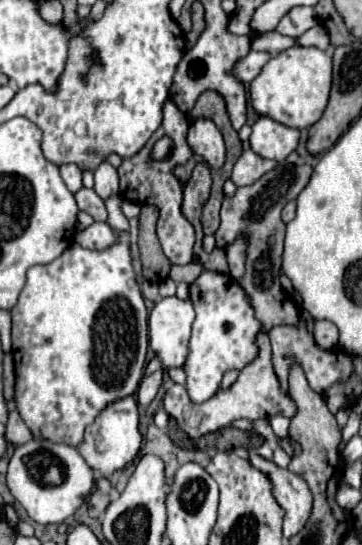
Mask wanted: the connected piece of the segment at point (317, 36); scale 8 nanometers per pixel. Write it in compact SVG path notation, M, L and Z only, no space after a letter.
M317 24L317 26L313 26L311 30L307 30L307 32L297 40L297 44L299 44L299 46L305 46L305 48L313 46L313 48L319 48L319 50L327 52L331 42L329 42L329 36L325 36L325 28L321 28L321 26Z

